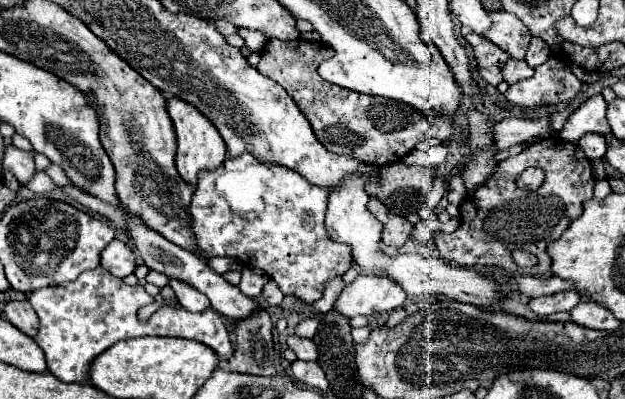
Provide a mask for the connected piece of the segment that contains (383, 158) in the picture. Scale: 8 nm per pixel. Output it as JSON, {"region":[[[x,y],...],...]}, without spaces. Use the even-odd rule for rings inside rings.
{"region":[[[270,39],[262,49],[262,59],[258,63],[258,71],[262,75],[274,79],[278,85],[282,85],[288,91],[288,95],[294,99],[298,109],[310,121],[318,141],[328,151],[340,155],[352,155],[364,163],[382,167],[400,161],[420,141],[450,139],[450,135],[454,133],[454,123],[450,117],[430,119],[424,113],[400,101],[376,95],[360,95],[356,91],[324,81],[318,75],[318,65],[324,59],[330,59],[332,55],[334,49],[318,41]]]}

